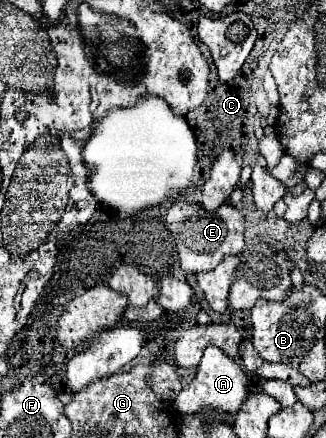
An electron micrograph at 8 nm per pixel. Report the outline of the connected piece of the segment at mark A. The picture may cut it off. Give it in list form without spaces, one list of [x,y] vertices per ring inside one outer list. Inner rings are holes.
[[[211,346],[205,350],[205,354],[201,358],[193,382],[179,392],[173,406],[181,416],[195,416],[195,414],[203,412],[205,408],[209,408],[217,414],[223,414],[223,416],[233,416],[239,410],[239,406],[243,404],[243,398],[247,398],[247,394],[249,394],[249,390],[247,390],[245,370],[235,360],[227,358],[217,346]]]

